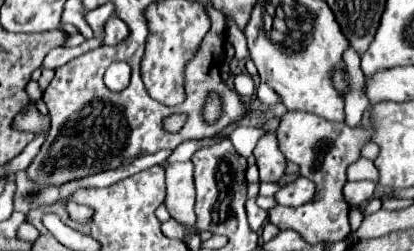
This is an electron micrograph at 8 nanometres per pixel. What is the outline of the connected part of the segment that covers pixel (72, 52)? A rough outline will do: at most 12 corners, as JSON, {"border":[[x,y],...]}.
{"border":[[94,37],[74,48],[54,48],[42,68],[56,69],[101,45]]}

